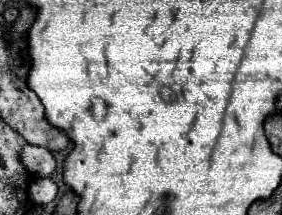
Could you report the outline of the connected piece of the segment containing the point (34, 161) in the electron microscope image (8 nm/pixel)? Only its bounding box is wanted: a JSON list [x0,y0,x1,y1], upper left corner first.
[22,145,56,177]

